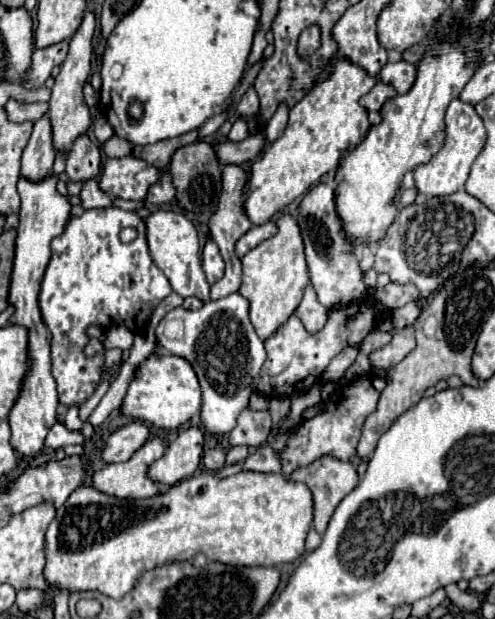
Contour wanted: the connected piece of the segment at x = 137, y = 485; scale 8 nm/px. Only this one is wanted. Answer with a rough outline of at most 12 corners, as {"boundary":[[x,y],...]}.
{"boundary":[[154,437],[130,461],[94,473],[94,487],[120,499],[148,499],[160,485],[148,467],[166,453]]}

